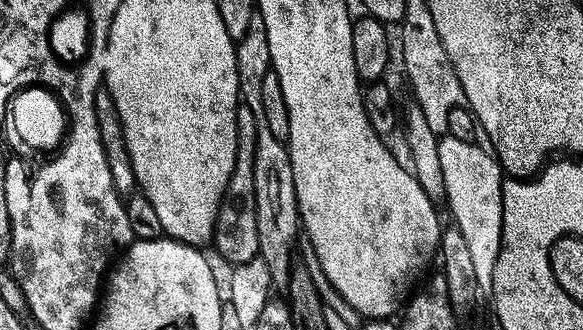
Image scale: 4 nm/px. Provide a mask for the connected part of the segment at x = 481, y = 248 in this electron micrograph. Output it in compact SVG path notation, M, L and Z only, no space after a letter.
M446 134L439 139L441 173L444 174L445 206L450 207L453 227L458 228L468 245L473 261L473 273L479 289L490 290L493 271L501 248L502 204L504 181L502 165L478 142L460 142Z

